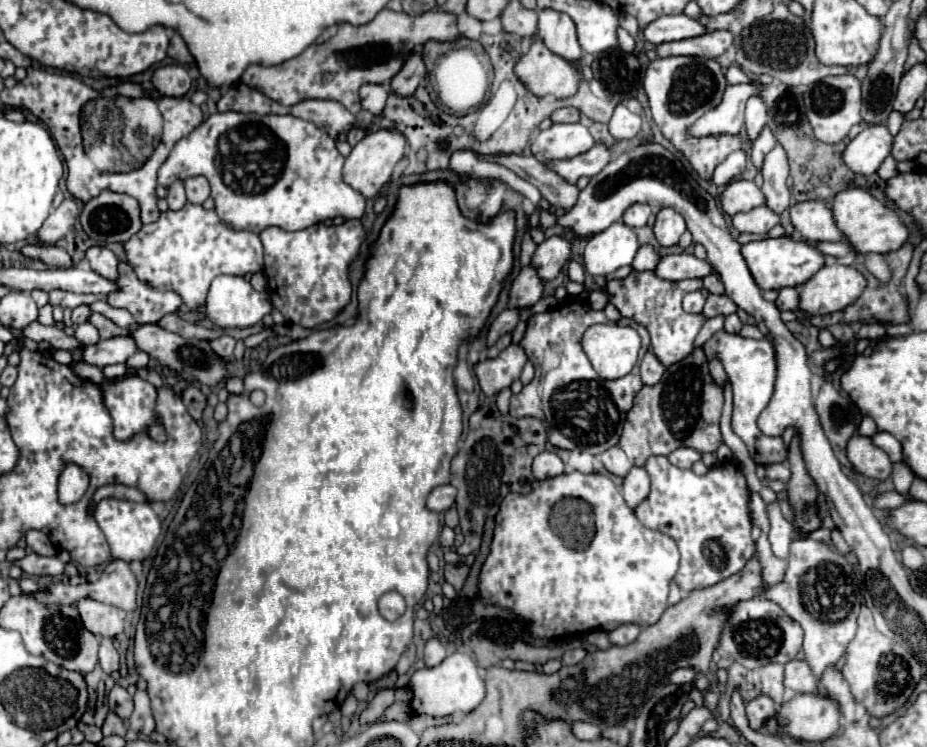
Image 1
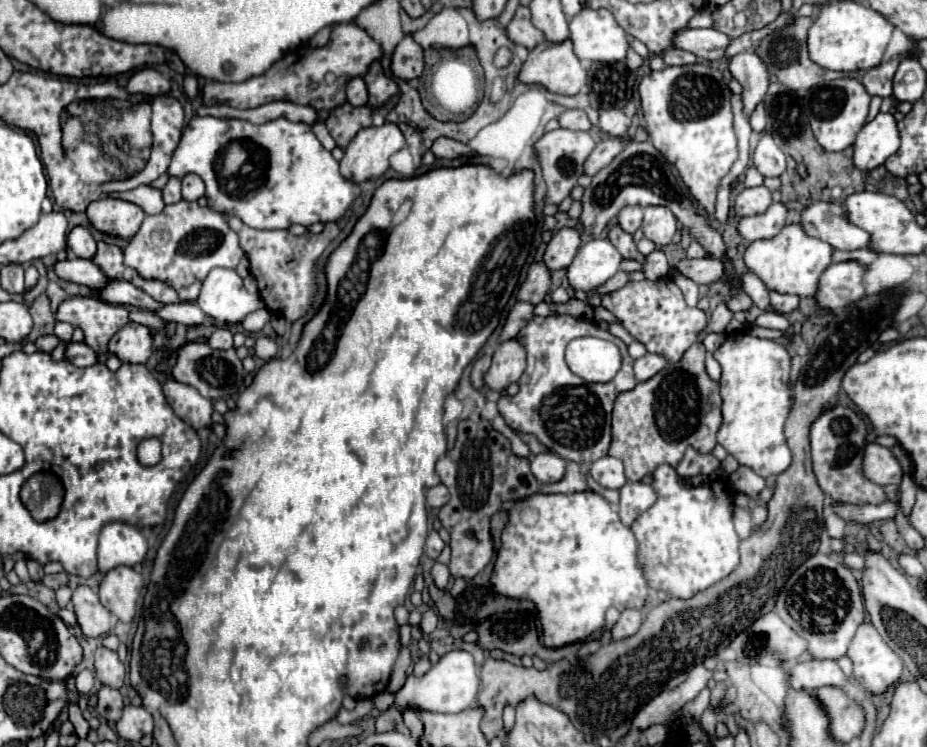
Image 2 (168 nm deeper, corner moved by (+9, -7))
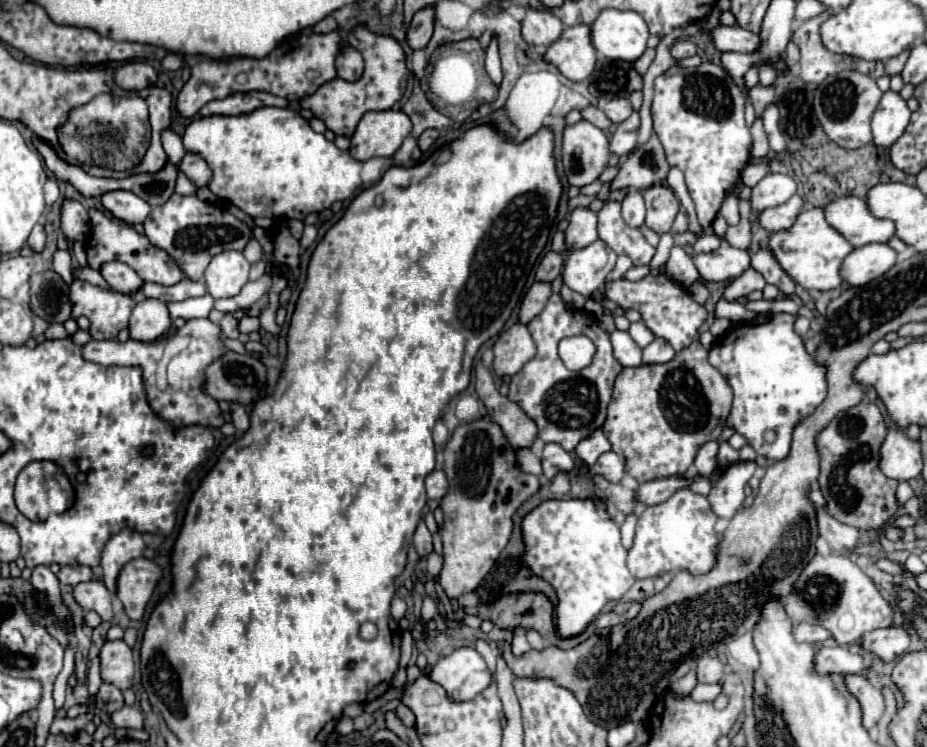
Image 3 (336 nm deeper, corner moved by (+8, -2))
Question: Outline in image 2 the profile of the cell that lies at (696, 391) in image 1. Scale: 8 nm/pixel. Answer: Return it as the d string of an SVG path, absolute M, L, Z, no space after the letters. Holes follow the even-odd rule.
M698 341L688 347L678 363L664 367L664 371L658 371L652 379L616 397L608 453L622 459L628 481L640 481L662 463L676 467L688 447L700 453L710 453L714 449L716 433L722 423L722 397L720 385L706 373L704 355L706 349Z

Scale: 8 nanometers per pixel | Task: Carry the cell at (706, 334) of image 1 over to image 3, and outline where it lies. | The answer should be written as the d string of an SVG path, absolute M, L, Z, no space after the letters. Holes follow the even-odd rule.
M747 268L741 276L737 276L735 280L731 280L731 284L725 288L723 298L727 302L735 302L735 300L743 300L749 292L753 290L763 290L765 288L765 280L761 278L761 274L757 274L753 268Z

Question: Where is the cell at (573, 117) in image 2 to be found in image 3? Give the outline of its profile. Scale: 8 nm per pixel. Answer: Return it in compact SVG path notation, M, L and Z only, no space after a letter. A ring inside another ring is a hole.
M595 106L583 108L583 110L581 110L581 116L583 116L583 120L595 124L597 128L607 128L607 126L611 126L609 118L605 118L605 114L603 114L599 108L595 108Z

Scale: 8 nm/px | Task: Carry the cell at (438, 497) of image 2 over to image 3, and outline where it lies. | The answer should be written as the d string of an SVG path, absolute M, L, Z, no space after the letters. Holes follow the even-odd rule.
M435 470L433 474L429 474L429 478L425 478L425 488L427 488L427 496L433 500L441 500L447 494L447 478L443 470Z

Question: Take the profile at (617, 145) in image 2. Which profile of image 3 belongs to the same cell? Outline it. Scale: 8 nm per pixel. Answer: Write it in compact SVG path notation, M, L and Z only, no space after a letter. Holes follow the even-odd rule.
M633 112L625 122L617 126L613 136L609 138L609 152L611 154L627 154L637 144L637 130L639 130L639 114Z

